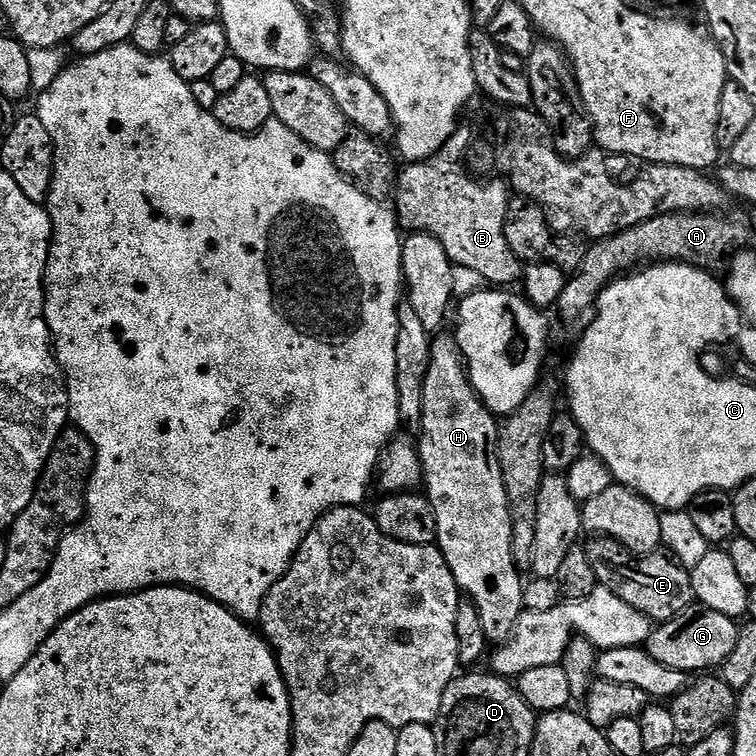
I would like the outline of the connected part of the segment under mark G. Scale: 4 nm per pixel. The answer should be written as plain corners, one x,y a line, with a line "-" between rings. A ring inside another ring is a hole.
704,608
700,612
696,611
689,610
672,620
657,623
648,636
648,653
658,658
663,665
689,674
704,674
724,665
726,658
730,658
738,646
741,625
733,617
720,614
718,610

